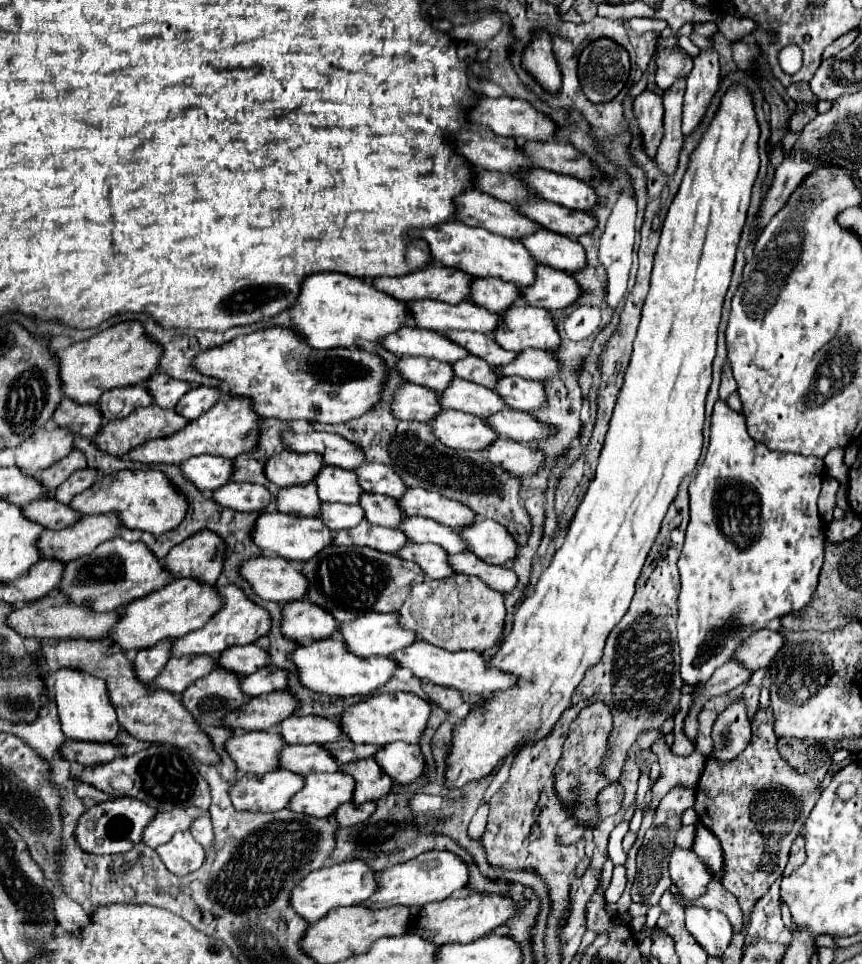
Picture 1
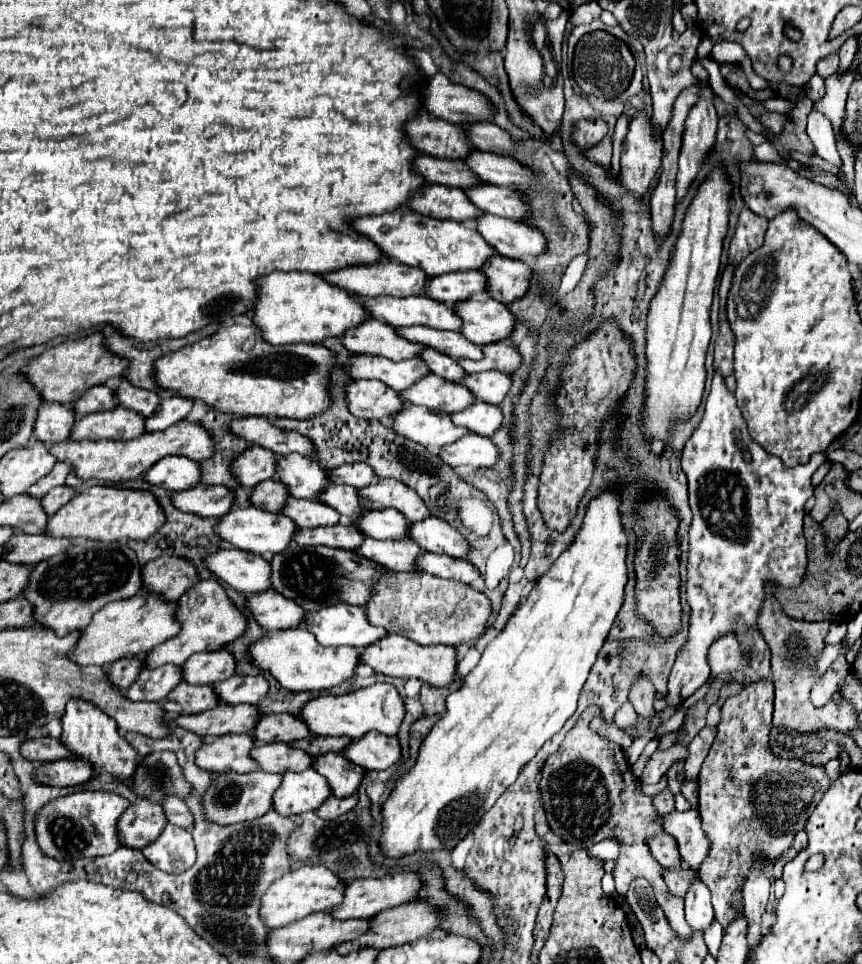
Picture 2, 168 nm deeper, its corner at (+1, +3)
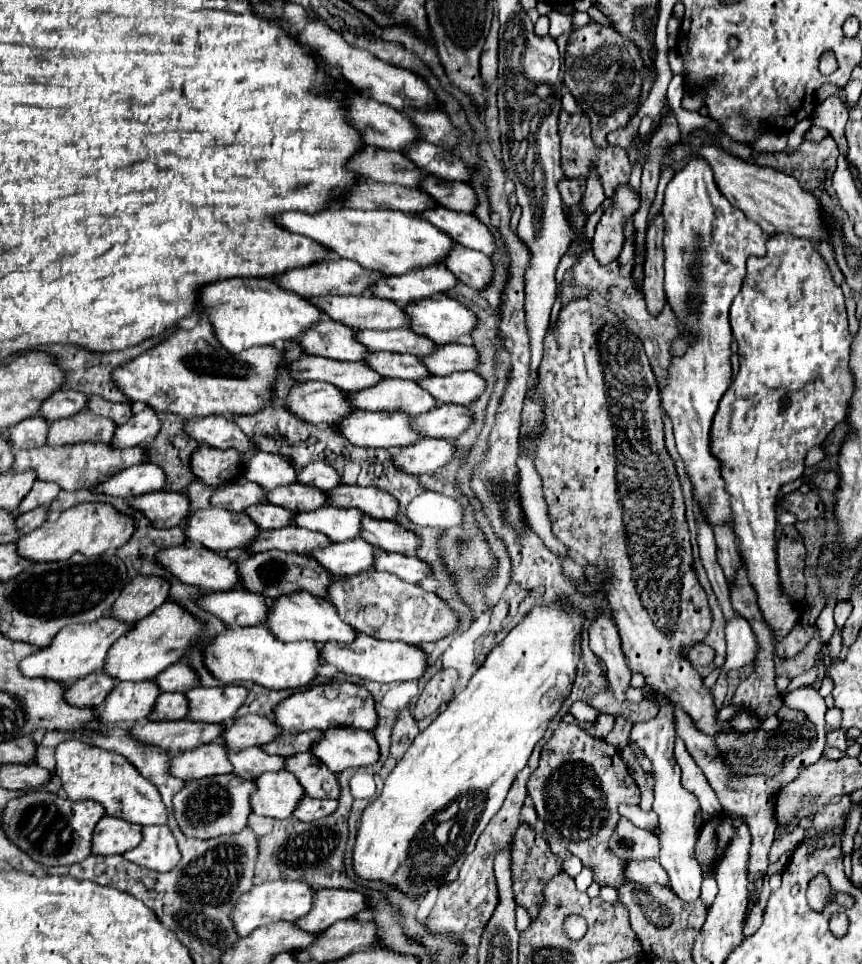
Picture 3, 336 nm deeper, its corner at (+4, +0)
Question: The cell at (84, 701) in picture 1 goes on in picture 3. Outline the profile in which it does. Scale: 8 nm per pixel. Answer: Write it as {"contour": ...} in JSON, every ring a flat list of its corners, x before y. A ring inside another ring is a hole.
{"contour":[[62,741,56,747,56,769,54,773,60,777,62,787,72,801,84,801,94,799,104,805,106,815,114,815,120,819,126,819,130,823,140,825,166,825,168,823,168,811,162,803,162,797,156,789,156,785,140,775,138,769,130,765,128,759,88,745,84,741]]}

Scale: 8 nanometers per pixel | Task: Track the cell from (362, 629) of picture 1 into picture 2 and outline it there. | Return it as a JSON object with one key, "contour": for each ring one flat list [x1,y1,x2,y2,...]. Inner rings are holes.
{"contour":[[345,602,325,606,315,614,309,612,303,626,315,634,317,642,323,646,355,646,365,648,387,632,383,628,371,626,365,616,365,608,351,606]]}

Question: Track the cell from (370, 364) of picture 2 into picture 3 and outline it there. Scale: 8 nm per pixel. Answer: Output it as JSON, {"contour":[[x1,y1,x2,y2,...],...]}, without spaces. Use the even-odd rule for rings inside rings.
{"contour":[[306,355,300,361,292,363,292,373,298,381,326,381,344,391,360,391,378,385,384,377,364,365,364,361,336,361,328,357]]}

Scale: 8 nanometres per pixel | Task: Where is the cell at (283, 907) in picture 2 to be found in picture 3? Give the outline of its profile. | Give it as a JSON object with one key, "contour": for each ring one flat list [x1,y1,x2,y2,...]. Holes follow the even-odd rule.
{"contour":[[266,881,260,885,254,885,248,893,244,893,240,897,240,901,236,903,234,911,232,911,232,921,236,925,236,931,240,933,240,937,250,935,254,929,268,925,272,921,278,919,288,919,288,921,296,921,304,915,310,913,312,909,312,899,314,899,314,887,308,885,306,881]]}

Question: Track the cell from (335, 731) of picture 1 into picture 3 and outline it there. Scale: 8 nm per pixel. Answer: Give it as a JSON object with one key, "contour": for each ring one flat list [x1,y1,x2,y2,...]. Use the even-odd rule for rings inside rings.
{"contour":[[246,715,224,729,224,743,230,751,242,751,254,745,266,745,282,735,280,725,262,715]]}

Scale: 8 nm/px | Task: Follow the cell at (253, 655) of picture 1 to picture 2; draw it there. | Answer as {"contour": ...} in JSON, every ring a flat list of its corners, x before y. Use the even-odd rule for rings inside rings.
{"contour":[[201,652,193,654,183,666,181,666,183,680,189,684,215,684,223,678,231,678,235,674,235,660,229,652]]}

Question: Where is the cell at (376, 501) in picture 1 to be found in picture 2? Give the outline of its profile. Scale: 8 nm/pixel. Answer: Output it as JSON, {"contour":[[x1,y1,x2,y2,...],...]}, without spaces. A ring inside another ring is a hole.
{"contour":[[327,484,327,490,323,490,323,494,319,494,319,502,327,502,327,506,331,506,341,516,351,518,351,520,355,520,363,514,363,510,359,506,359,494,353,486]]}

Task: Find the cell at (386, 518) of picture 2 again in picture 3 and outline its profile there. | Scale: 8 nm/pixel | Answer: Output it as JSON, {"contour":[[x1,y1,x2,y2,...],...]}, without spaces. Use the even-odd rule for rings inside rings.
{"contour":[[324,505,324,509,312,513,300,513,296,517,296,525,306,527,310,531,320,531,332,541,348,541,360,537,362,517,364,511,360,509,340,509]]}

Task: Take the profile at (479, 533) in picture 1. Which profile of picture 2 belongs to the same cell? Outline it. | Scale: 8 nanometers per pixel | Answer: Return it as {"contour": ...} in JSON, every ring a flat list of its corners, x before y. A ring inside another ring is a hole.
{"contour":[[435,516,425,518,423,522,411,522,405,540,415,542,421,550,447,554,453,558,467,558,469,552,467,540,445,520,439,520]]}

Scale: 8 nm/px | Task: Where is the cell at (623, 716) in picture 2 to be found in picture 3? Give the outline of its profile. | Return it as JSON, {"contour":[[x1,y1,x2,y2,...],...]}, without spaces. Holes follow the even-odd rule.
{"contour":[[576,701,572,704,570,713,579,721,594,721,600,714,597,709,581,701]]}

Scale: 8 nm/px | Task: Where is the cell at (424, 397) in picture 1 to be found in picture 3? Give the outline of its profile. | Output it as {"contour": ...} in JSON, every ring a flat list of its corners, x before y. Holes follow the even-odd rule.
{"contour":[[322,381,298,383,288,395,288,409,314,425,334,425,352,413,348,393]]}

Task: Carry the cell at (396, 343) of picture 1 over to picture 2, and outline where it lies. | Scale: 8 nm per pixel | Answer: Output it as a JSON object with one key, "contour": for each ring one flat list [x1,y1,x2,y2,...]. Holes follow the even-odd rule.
{"contour":[[367,318,359,326,347,330,341,342,353,354,373,354,395,362,413,358,419,350,423,350,421,344,413,344,399,338,395,334,395,328,373,318]]}

